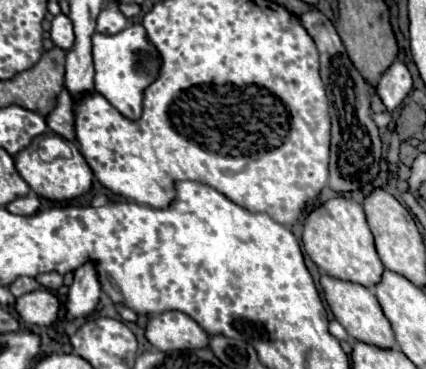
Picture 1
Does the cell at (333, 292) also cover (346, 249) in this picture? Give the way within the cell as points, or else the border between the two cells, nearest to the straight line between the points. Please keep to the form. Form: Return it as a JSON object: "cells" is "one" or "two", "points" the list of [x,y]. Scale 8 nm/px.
{"cells":"two","points":[[320,271],[334,278],[340,278],[340,280],[349,280],[368,288],[373,287]]}

